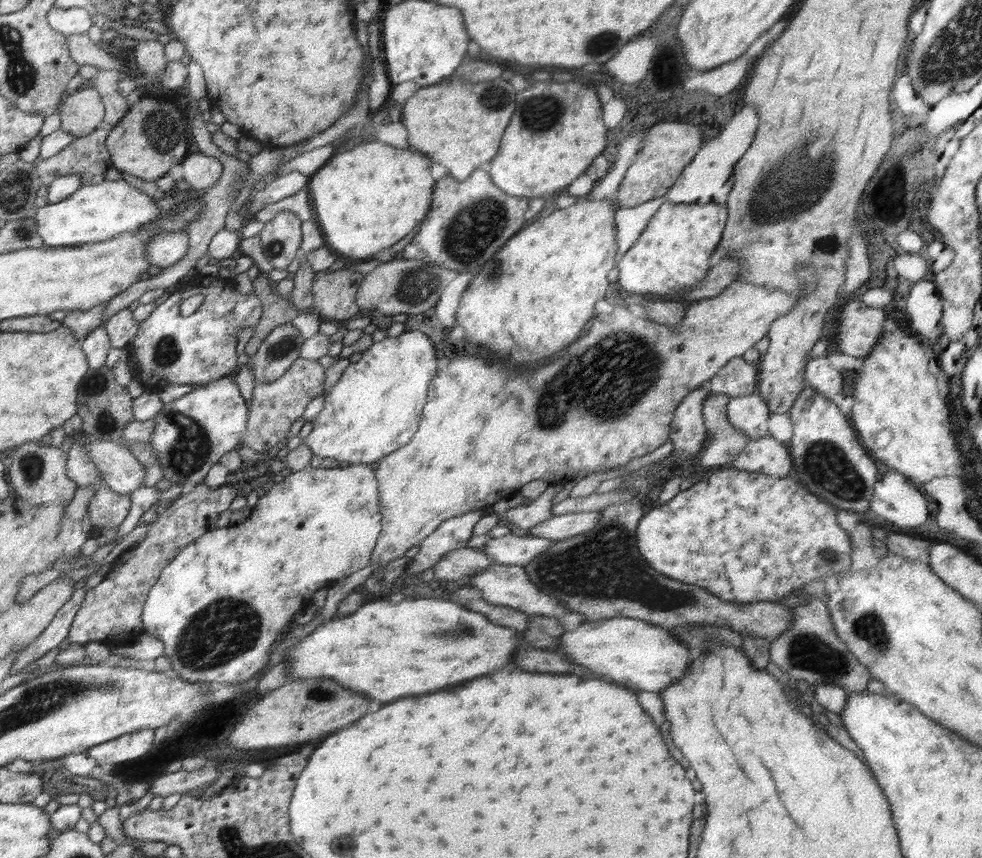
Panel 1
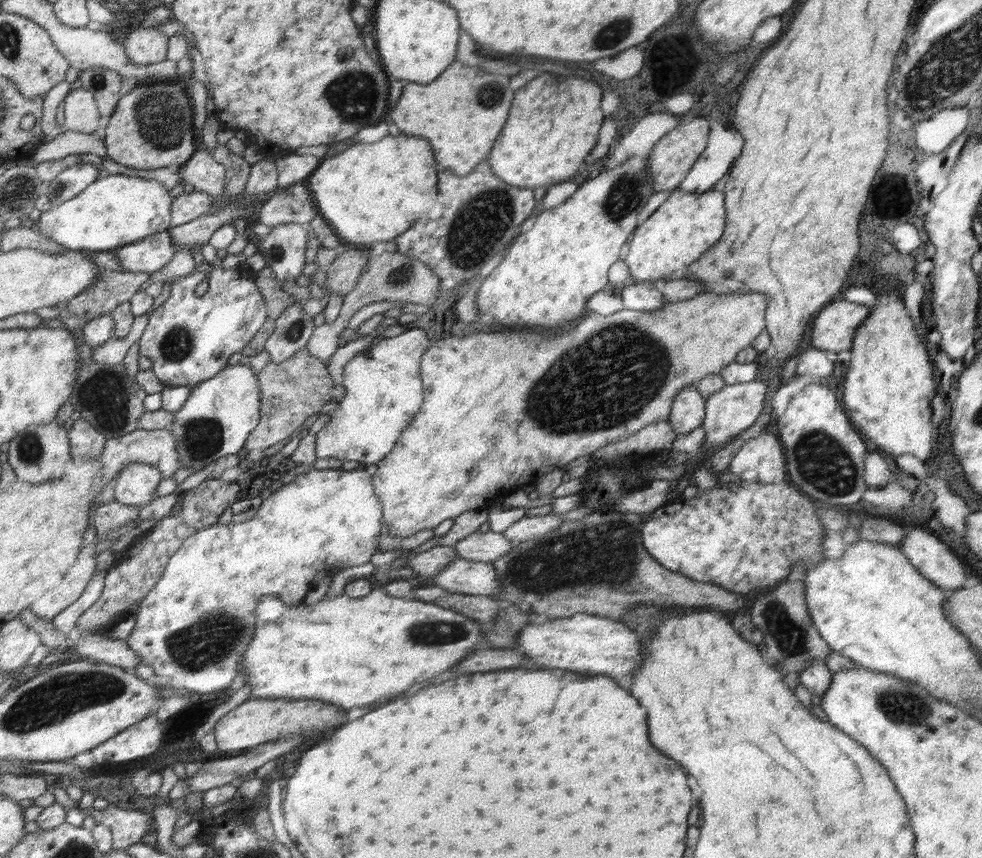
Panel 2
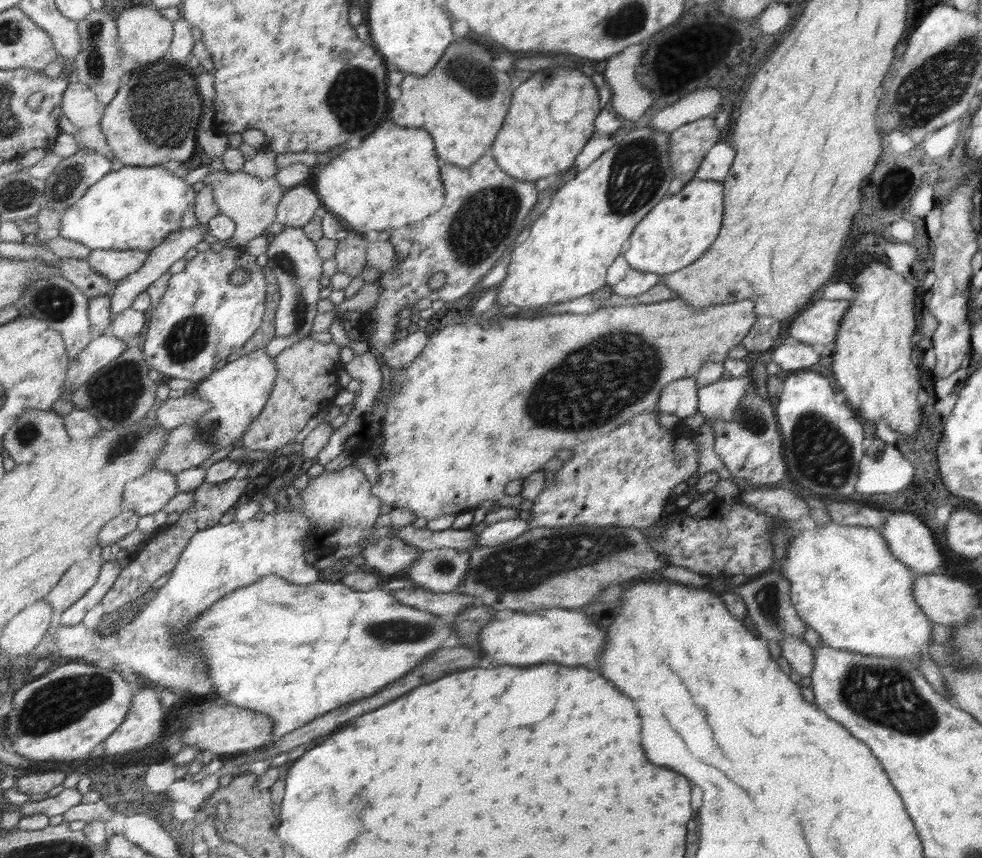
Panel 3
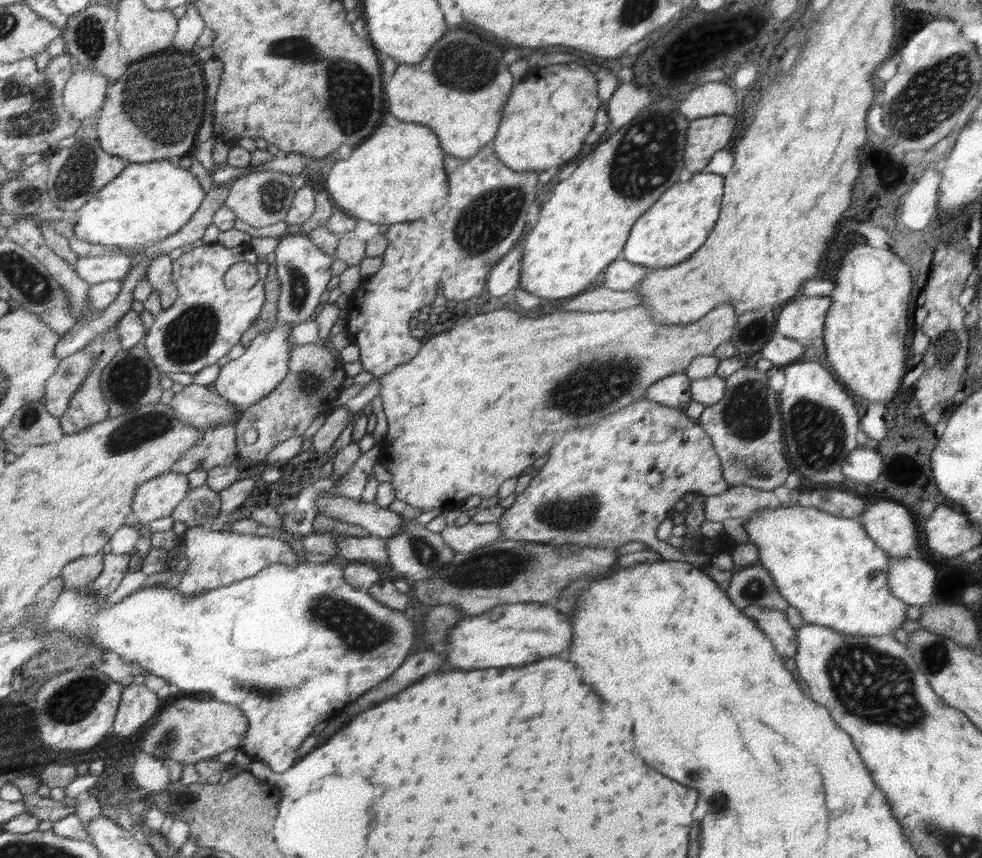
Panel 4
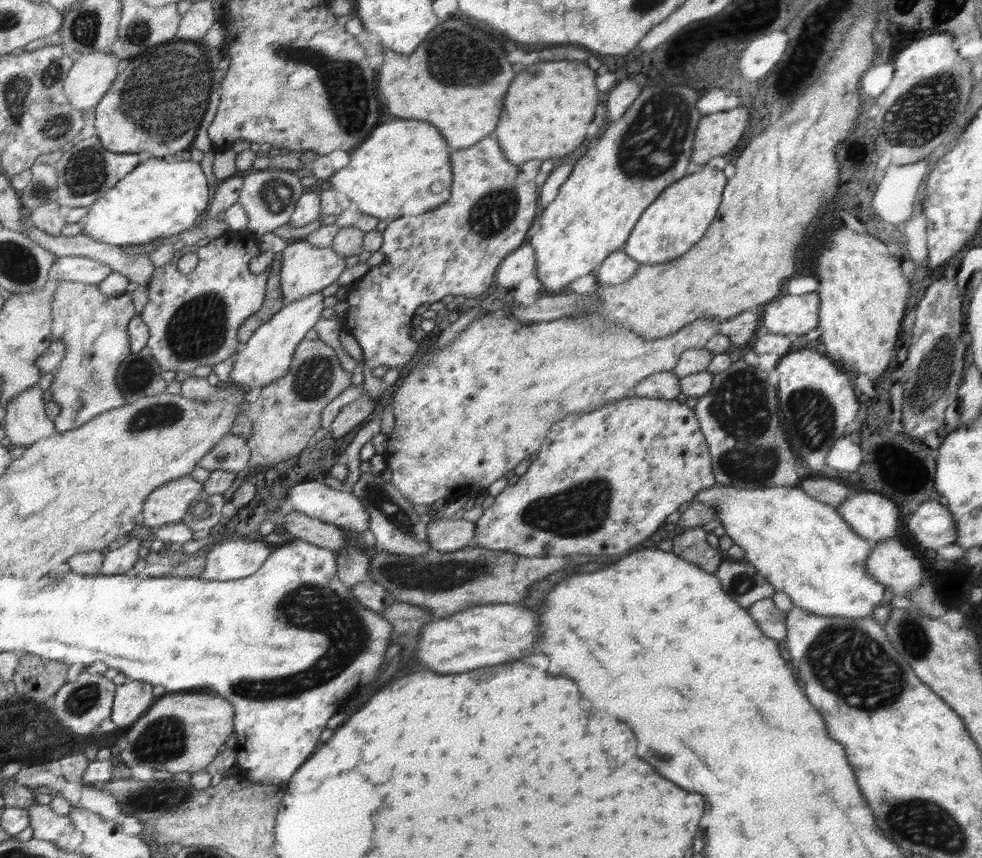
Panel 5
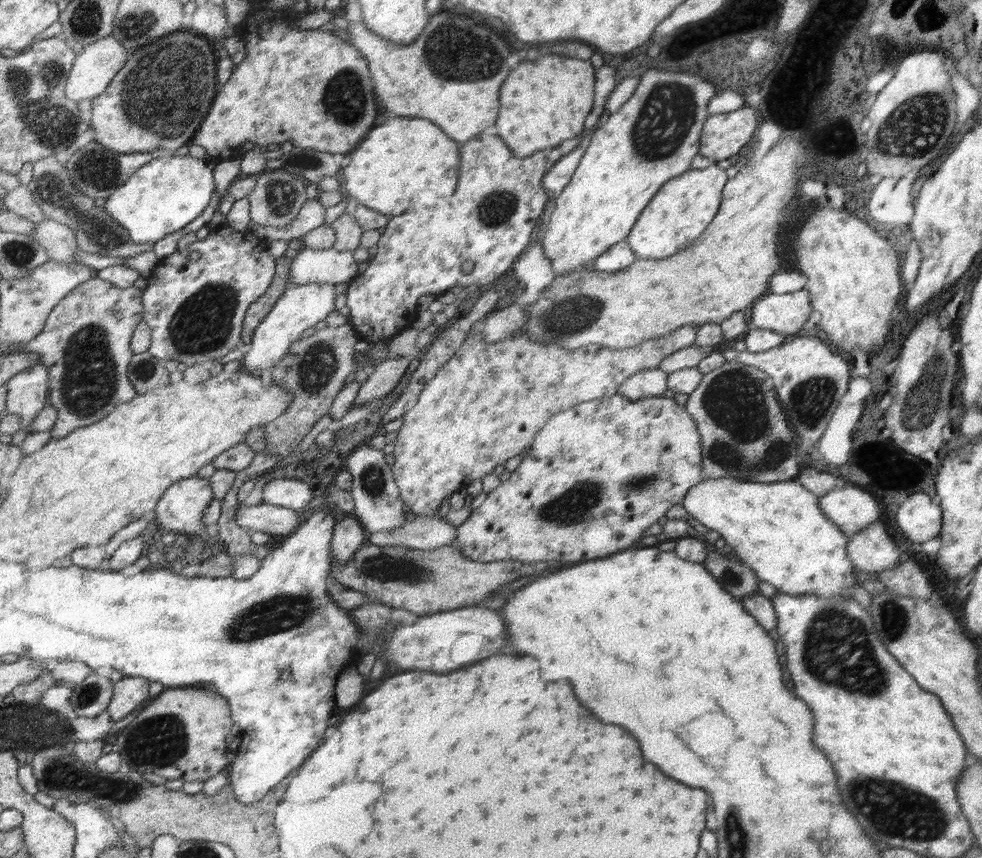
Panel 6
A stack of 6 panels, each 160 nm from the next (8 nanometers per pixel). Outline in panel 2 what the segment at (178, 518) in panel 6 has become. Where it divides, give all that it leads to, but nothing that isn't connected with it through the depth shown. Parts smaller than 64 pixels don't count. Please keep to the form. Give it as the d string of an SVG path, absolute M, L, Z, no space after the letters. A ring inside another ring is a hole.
M132 463L116 479L114 498L118 503L141 508L155 500L156 487L164 480L163 474L154 466Z

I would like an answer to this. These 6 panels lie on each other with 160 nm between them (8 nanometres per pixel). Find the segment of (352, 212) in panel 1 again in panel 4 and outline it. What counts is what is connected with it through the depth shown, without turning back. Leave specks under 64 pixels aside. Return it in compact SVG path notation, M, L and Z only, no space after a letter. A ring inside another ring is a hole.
M400 122L392 128L388 124L380 126L350 158L327 167L326 192L346 214L379 224L383 229L440 210L446 204L448 180L442 164L442 142L434 134L430 127L412 122Z

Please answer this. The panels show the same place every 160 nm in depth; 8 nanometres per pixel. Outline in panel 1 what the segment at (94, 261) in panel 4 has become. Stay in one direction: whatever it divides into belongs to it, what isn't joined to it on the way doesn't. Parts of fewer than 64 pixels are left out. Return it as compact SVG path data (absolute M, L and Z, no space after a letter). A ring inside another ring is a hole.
M178 231L151 238L151 241L147 242L145 250L148 255L148 263L161 268L177 264L178 260L182 260L186 256L185 252L189 247L188 235L188 231Z

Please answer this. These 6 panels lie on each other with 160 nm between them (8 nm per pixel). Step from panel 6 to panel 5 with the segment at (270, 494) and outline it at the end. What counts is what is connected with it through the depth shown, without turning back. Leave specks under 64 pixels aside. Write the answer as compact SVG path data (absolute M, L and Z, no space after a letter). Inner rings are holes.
M312 481L294 486L286 501L290 501L296 512L305 514L309 518L316 518L323 522L335 525L336 527L350 529L357 533L368 530L370 524L370 513L362 506L360 500L352 492L341 492L331 490L322 481Z

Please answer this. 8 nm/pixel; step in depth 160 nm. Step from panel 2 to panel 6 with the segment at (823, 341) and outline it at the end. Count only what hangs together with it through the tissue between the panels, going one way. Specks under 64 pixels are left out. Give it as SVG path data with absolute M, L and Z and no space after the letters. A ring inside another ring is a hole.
M806 289L786 294L768 292L752 304L747 330L762 329L794 334L804 326L812 310Z

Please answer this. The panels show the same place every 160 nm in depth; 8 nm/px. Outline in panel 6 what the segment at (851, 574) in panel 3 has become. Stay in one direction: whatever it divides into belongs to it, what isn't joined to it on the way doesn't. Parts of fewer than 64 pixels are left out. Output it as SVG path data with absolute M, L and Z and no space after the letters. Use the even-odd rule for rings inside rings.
M730 477L715 479L706 479L699 485L692 486L681 504L692 519L710 530L716 530L742 563L754 570L759 580L769 582L784 594L812 594L821 599L851 597L850 587L859 583L853 575L856 568L846 554L849 537L826 518L820 510L819 497L794 480L760 483L739 481Z

